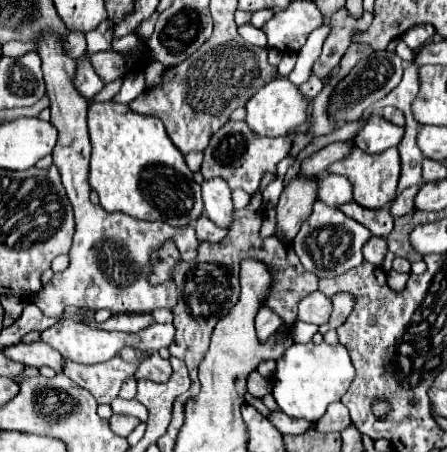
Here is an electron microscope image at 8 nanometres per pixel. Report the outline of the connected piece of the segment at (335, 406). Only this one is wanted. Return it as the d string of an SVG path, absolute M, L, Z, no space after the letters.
M332 403L326 411L326 417L314 423L314 429L322 433L332 433L332 431L342 431L346 425L352 425L350 415L346 413L346 407L342 403Z

